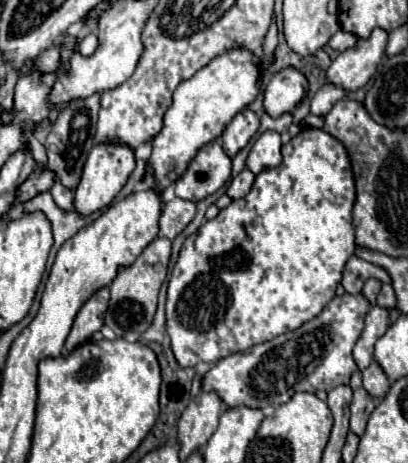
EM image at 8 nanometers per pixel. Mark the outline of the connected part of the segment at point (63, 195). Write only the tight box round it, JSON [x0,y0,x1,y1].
[51,181,73,211]

